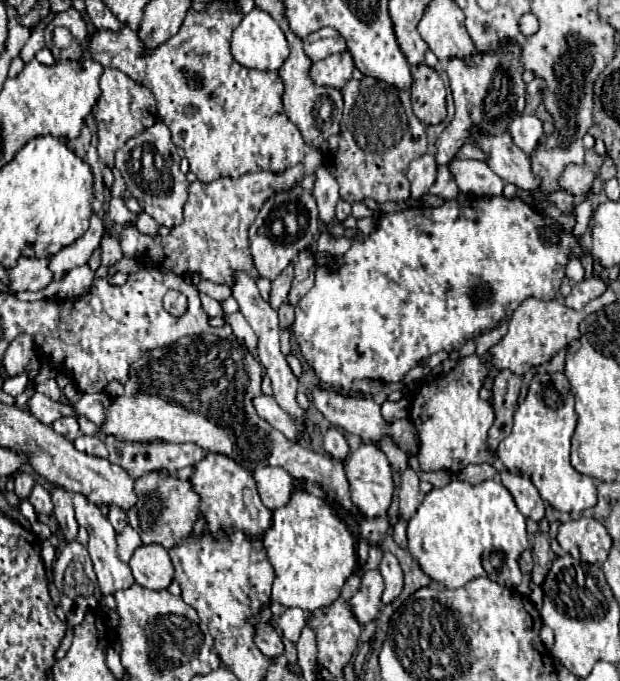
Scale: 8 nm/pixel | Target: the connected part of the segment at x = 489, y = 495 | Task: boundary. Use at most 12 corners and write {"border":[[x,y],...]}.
{"border":[[498,480],[432,488],[412,558],[444,588],[522,582],[526,518]]}

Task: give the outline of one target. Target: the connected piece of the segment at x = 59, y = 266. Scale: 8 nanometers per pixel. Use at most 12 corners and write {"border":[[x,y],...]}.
{"border":[[100,216],[86,234],[50,258],[54,280],[84,266],[100,246]]}

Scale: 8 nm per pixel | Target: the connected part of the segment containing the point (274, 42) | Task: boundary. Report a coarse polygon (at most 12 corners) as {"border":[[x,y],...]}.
{"border":[[254,8],[232,34],[246,68],[280,70],[290,48],[278,22]]}

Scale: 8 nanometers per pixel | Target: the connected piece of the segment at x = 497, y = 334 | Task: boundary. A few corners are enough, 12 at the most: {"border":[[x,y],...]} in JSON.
{"border":[[504,318],[498,328],[476,338],[476,354],[486,354],[508,332]]}

